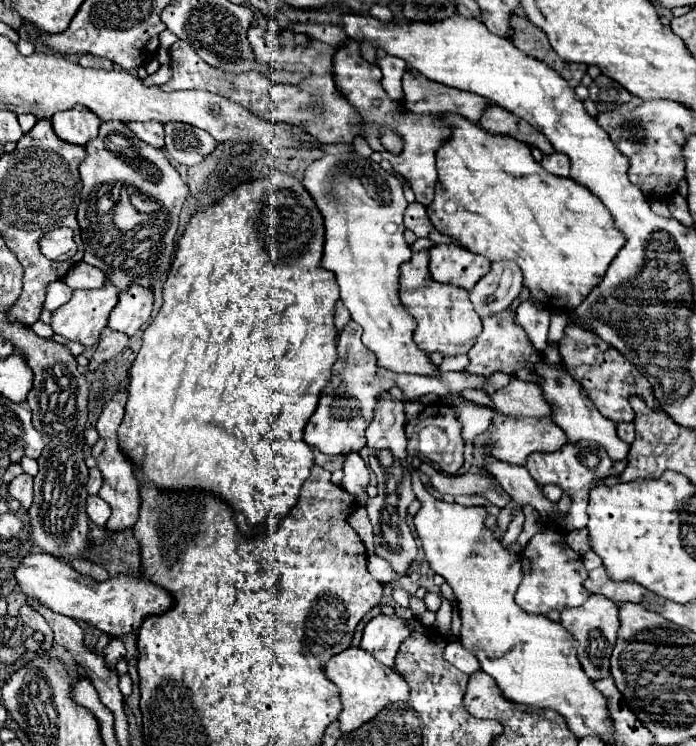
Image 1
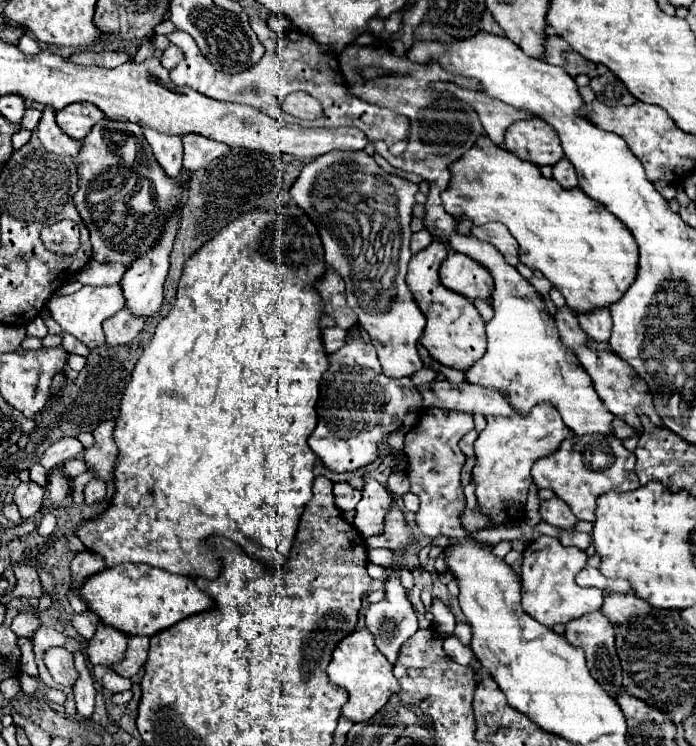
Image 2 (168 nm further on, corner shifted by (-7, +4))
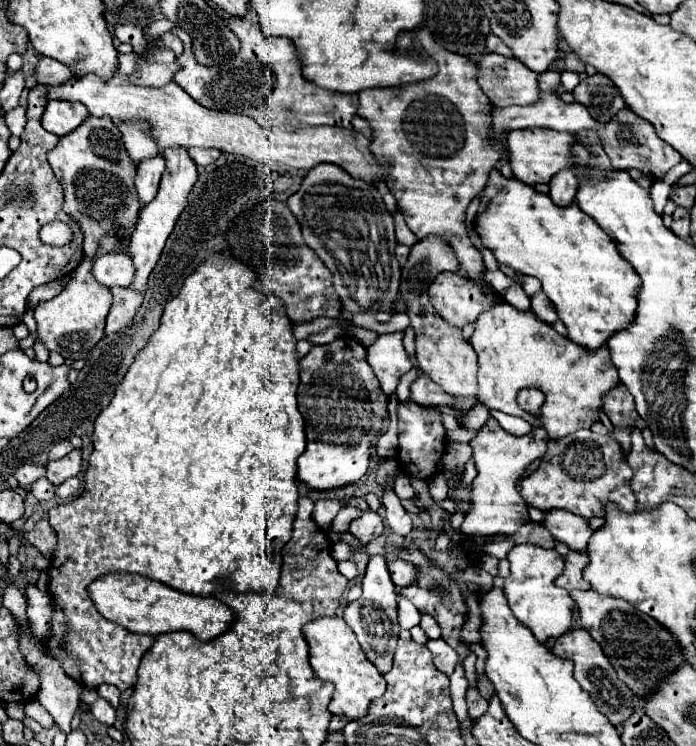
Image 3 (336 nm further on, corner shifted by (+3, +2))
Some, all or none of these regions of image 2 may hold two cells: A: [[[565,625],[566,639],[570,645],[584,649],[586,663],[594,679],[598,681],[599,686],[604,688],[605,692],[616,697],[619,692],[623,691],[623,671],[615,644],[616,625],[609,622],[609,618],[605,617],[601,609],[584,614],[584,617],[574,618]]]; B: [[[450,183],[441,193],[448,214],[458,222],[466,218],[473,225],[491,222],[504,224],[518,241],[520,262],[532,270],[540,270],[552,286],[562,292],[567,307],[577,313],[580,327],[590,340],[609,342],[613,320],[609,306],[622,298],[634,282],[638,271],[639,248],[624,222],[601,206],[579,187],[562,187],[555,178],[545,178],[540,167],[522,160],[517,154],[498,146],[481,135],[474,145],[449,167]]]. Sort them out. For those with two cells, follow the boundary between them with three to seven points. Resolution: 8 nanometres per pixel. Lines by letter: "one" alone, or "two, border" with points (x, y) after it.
A: one
B: two, border (608, 307), (600, 306), (589, 311), (577, 313)

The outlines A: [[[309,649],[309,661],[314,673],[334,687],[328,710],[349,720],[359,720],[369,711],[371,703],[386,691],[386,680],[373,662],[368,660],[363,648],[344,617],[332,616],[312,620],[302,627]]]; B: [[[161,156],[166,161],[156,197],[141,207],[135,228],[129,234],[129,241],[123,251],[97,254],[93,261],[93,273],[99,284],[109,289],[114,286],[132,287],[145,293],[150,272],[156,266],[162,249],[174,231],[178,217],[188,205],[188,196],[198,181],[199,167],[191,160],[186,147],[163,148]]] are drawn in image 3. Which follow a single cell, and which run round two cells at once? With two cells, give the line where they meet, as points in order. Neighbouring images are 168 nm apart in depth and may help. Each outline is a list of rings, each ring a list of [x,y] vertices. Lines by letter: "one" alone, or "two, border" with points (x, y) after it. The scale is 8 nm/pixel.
A: one
B: two, border (125, 248), (134, 269), (131, 286)

